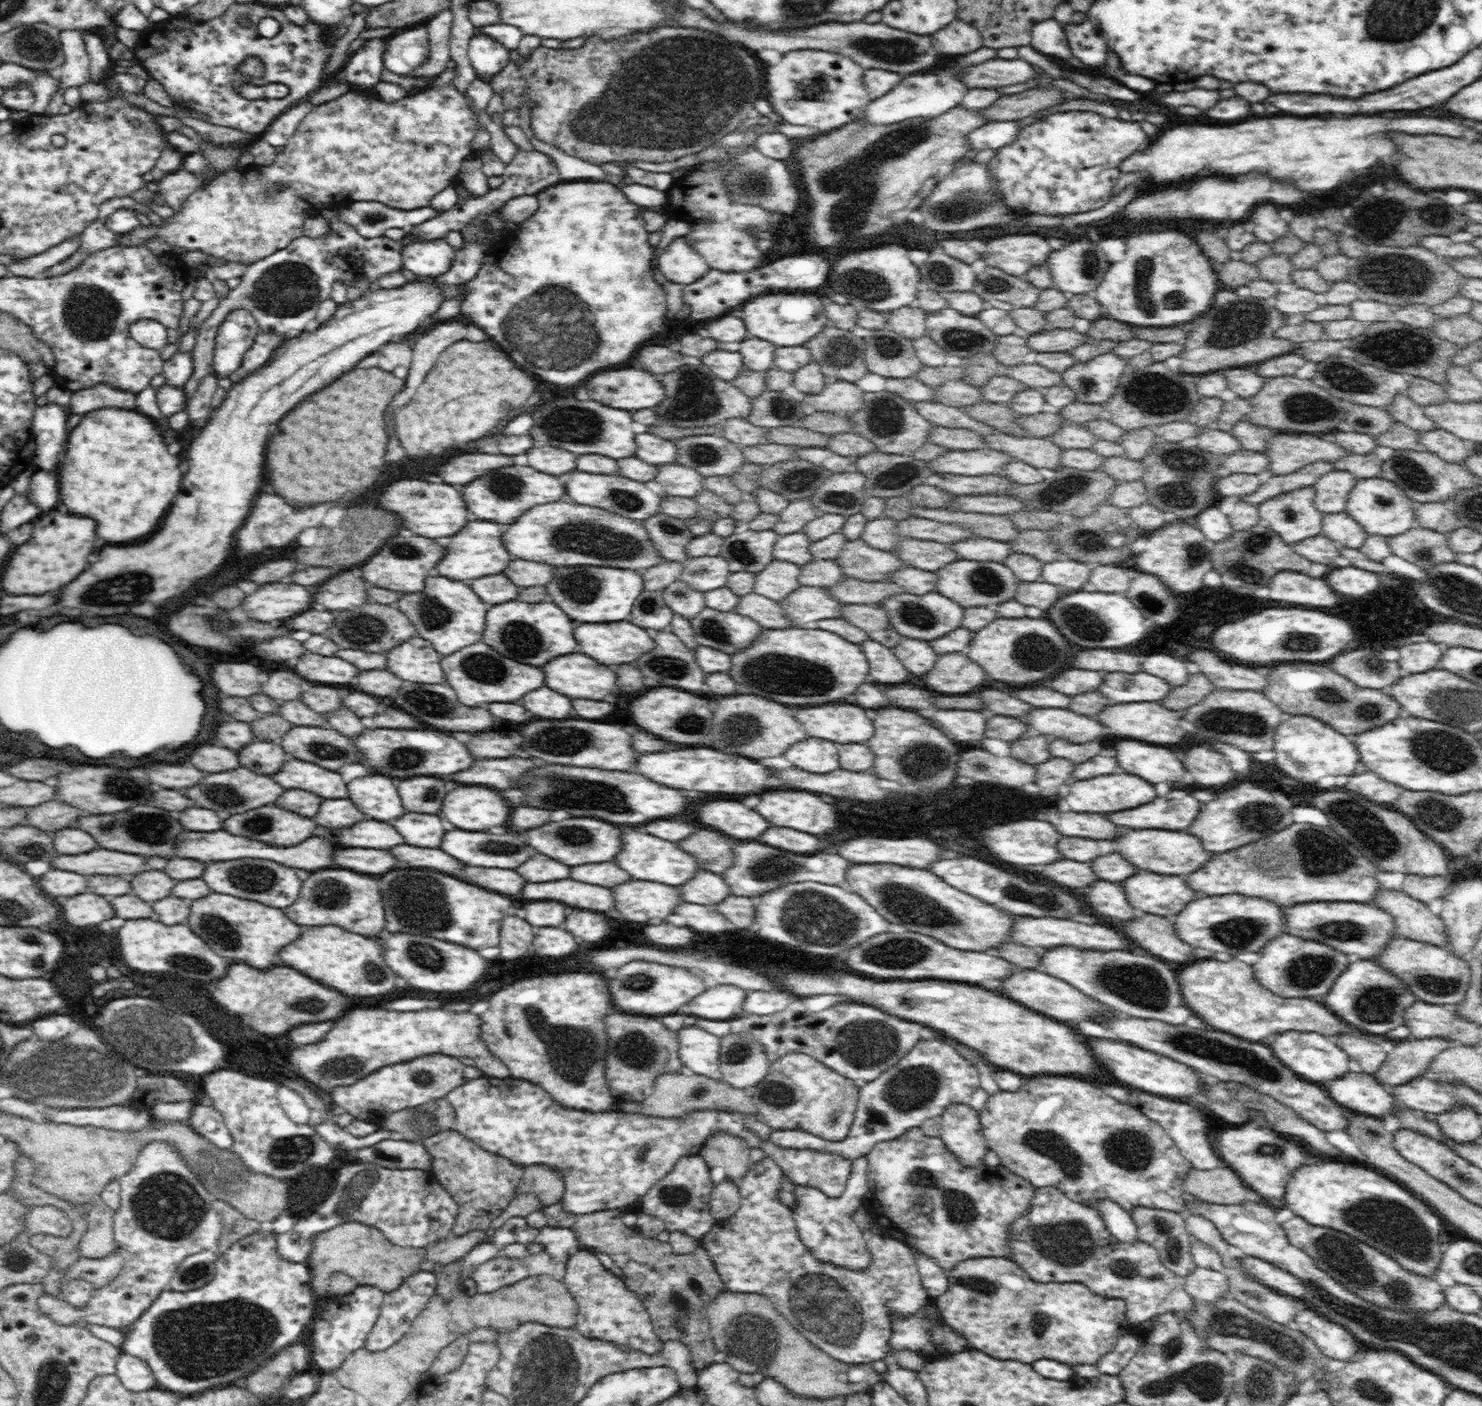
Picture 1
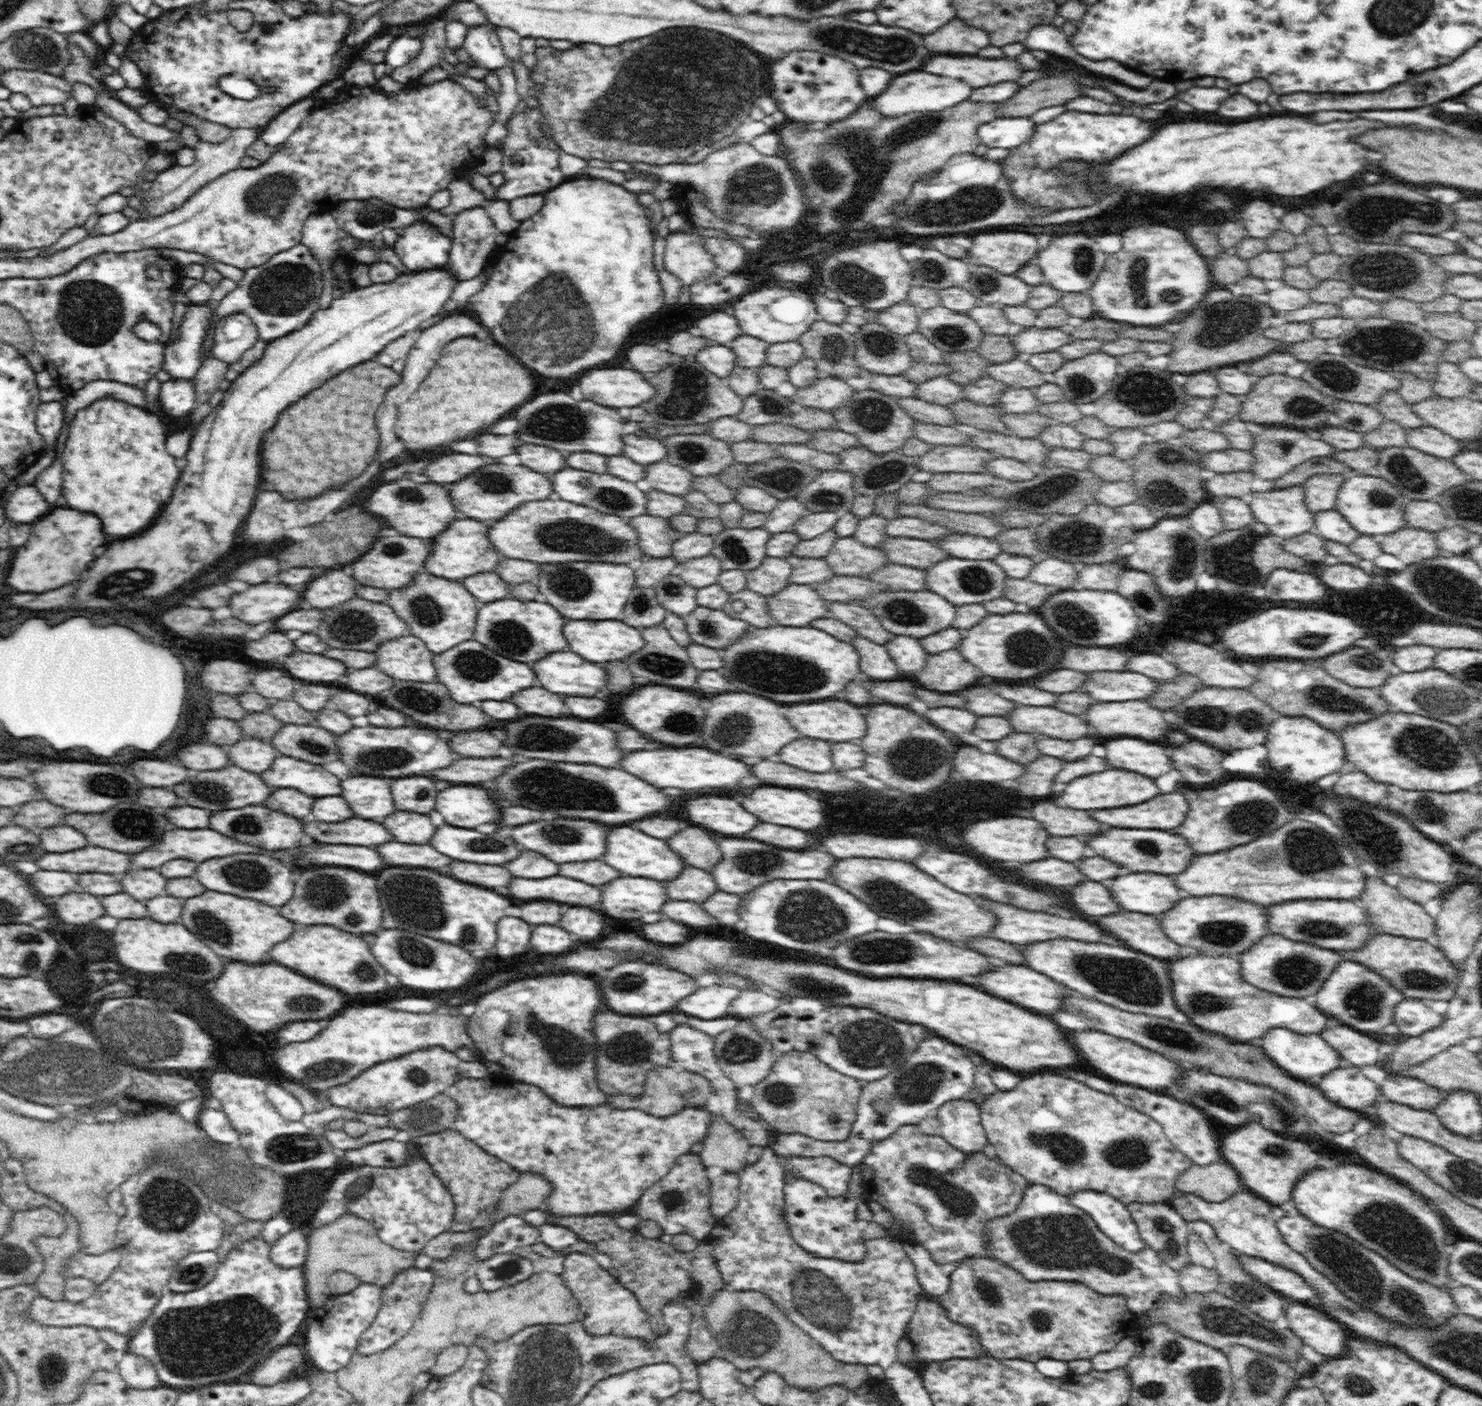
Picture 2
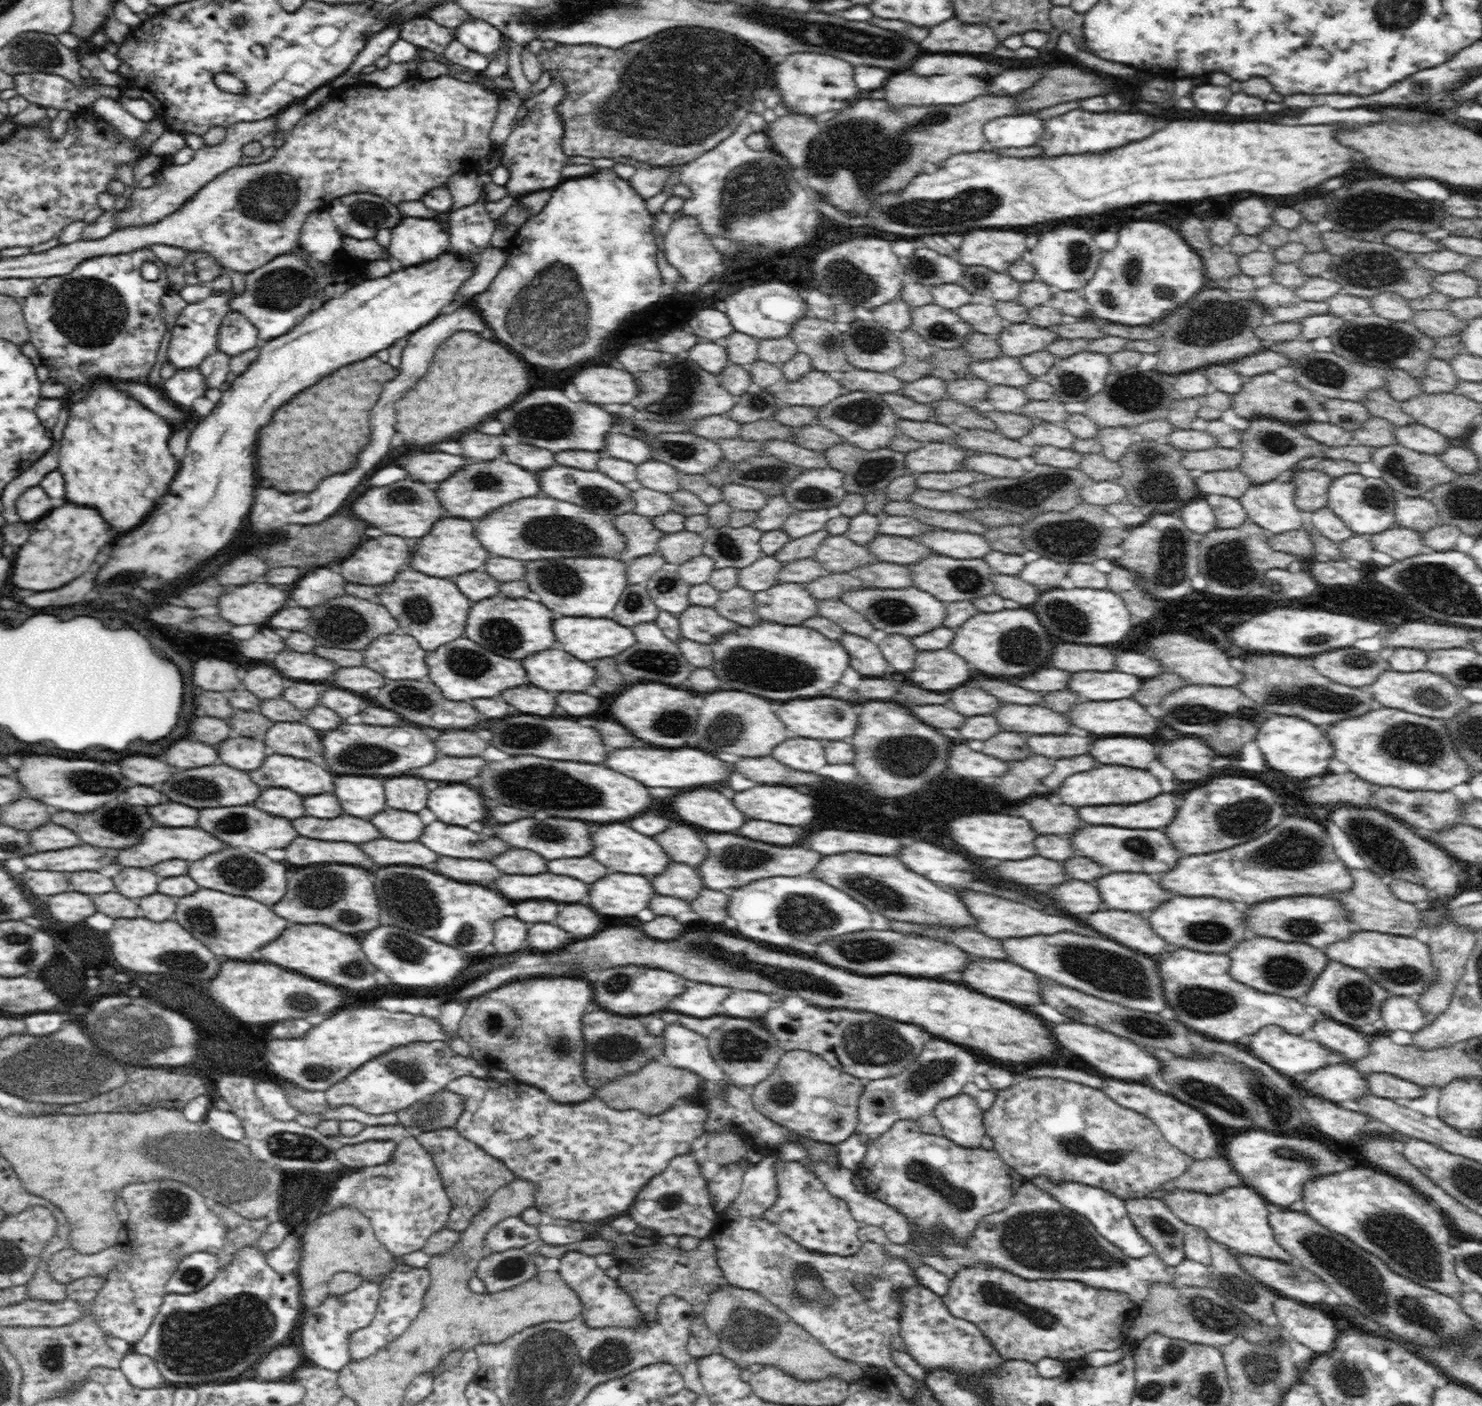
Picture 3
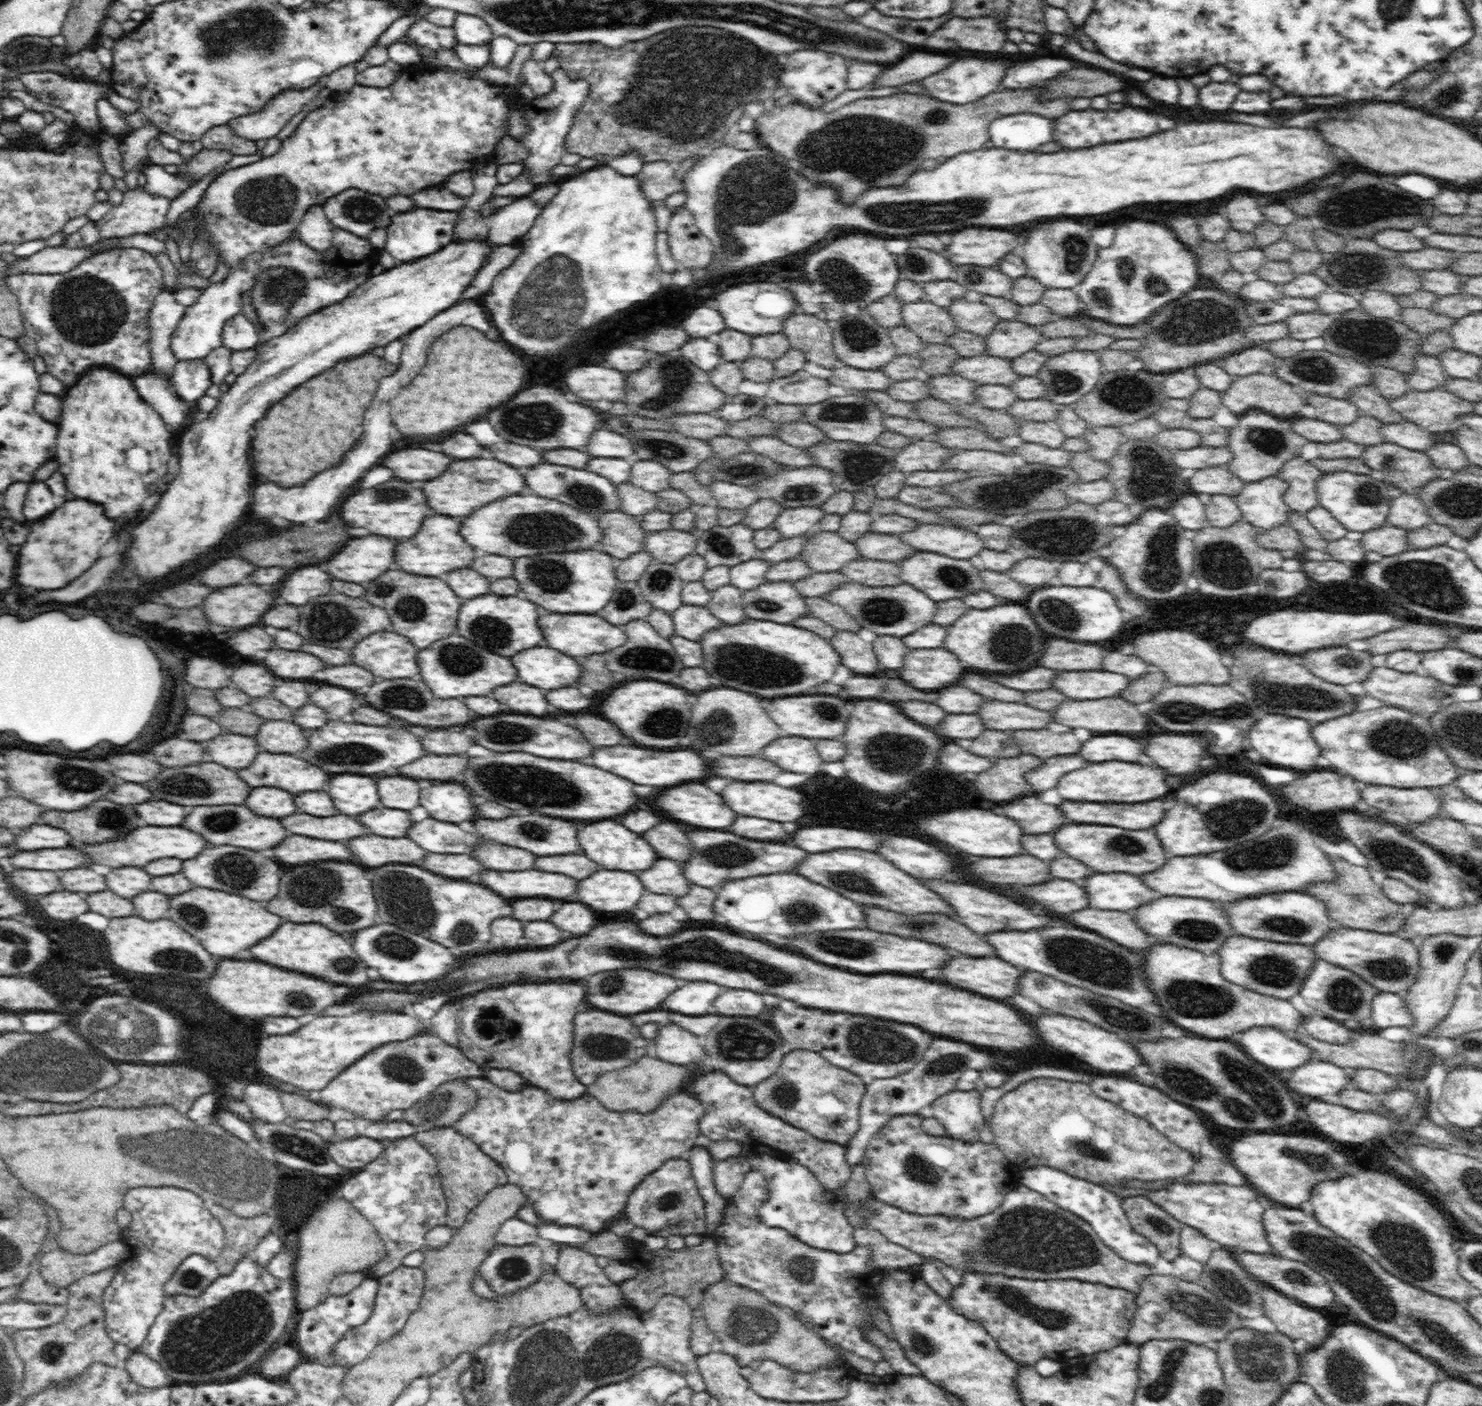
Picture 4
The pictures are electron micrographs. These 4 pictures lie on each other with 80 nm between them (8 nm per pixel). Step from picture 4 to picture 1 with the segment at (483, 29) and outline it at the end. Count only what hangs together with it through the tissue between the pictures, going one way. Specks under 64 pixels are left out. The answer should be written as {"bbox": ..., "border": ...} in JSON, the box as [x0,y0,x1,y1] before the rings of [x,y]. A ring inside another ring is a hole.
{"bbox":[467,30,510,75],"border":[[[480,30],[472,36],[467,50],[476,74],[495,75],[508,64],[510,51]]]}

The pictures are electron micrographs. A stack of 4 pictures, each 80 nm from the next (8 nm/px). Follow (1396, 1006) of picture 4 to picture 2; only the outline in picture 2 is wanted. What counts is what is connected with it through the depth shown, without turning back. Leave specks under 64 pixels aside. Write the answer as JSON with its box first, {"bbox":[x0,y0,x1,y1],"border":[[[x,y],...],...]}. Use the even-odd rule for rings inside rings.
{"bbox":[1395,998,1443,1037],"border":[[[1406,998],[1395,1008],[1395,1023],[1400,1034],[1406,1037],[1424,1035],[1442,1022],[1443,1015],[1437,1014],[1419,999]]]}

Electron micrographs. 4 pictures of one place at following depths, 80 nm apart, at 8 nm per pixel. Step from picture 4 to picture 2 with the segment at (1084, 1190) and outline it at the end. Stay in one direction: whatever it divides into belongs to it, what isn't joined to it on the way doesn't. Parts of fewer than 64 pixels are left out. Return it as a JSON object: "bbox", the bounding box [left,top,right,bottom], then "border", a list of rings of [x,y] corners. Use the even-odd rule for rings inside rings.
{"bbox":[1067,1191,1147,1252],"border":[[[1076,1191],[1067,1195],[1076,1207],[1083,1209],[1095,1220],[1098,1229],[1114,1243],[1128,1252],[1140,1252],[1147,1244],[1141,1239],[1136,1223],[1127,1205],[1108,1193],[1096,1191]]]}

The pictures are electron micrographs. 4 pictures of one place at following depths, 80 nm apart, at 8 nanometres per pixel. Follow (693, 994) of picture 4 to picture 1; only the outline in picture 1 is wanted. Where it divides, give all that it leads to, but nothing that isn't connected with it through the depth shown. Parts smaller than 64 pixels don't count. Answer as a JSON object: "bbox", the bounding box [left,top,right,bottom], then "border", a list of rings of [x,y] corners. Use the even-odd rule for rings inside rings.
{"bbox":[684,984,747,1020],"border":[[[719,984],[708,992],[701,992],[698,998],[686,1003],[684,1014],[700,1016],[706,1020],[720,1020],[720,1018],[734,1018],[744,1015],[744,998],[747,991],[732,986],[732,984]]]}

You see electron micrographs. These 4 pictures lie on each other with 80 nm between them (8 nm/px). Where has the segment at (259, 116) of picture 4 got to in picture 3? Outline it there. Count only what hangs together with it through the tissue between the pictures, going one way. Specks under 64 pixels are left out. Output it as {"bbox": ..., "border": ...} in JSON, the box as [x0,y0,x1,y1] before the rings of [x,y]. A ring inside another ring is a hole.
{"bbox":[114,99,302,230],"border":[[[302,99],[292,100],[292,104],[282,108],[280,112],[272,117],[267,117],[262,121],[234,123],[227,127],[227,135],[224,142],[216,146],[205,147],[195,150],[192,160],[186,164],[174,165],[168,164],[162,168],[163,181],[159,185],[153,185],[150,188],[136,187],[126,201],[126,207],[114,214],[114,228],[120,230],[128,227],[139,227],[140,225],[151,225],[161,221],[165,216],[176,212],[177,208],[195,192],[198,192],[203,186],[206,186],[210,180],[226,172],[230,168],[239,165],[239,157],[242,156],[242,148],[248,142],[259,141],[264,136],[268,136],[279,130],[280,116],[292,108],[292,106],[302,105]]]}

